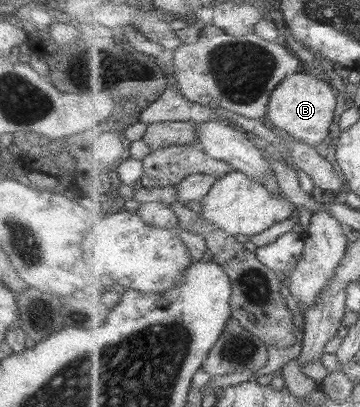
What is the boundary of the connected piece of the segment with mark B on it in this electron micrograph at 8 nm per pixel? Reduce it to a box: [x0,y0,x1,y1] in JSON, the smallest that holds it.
[267,68,342,147]

